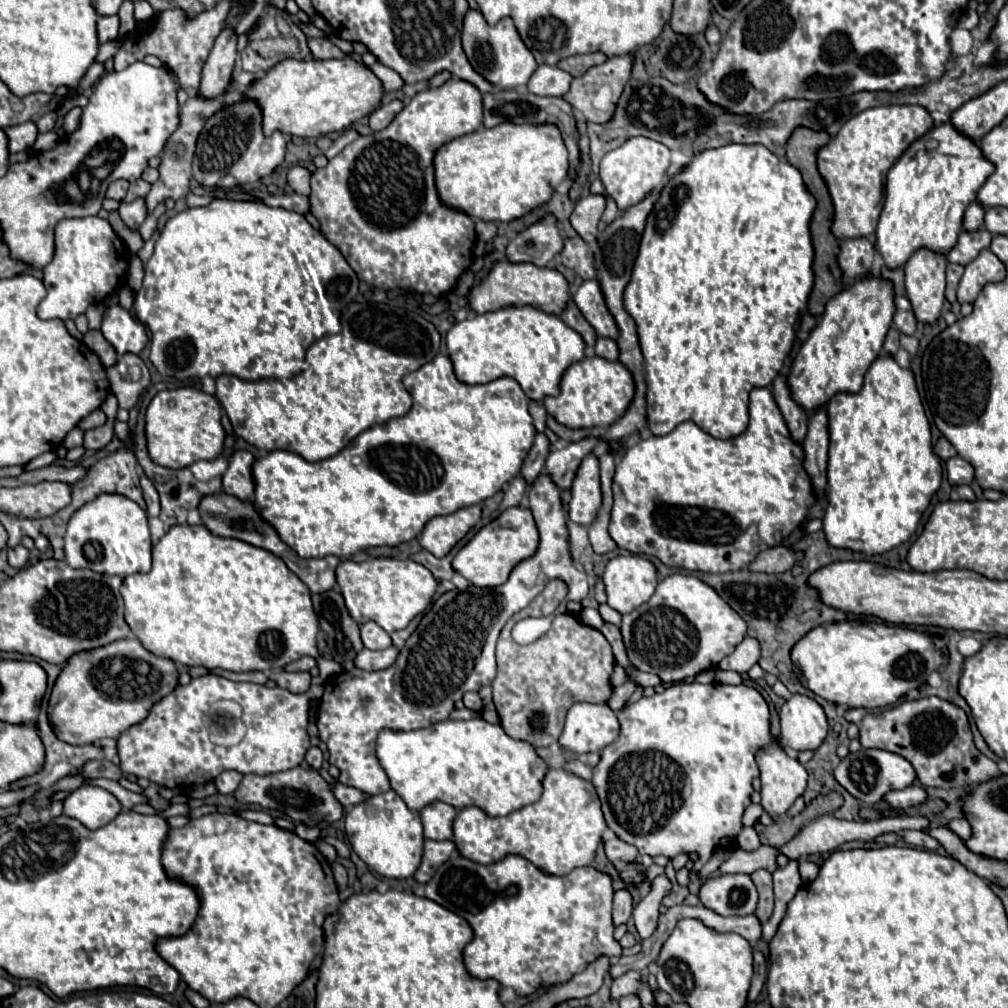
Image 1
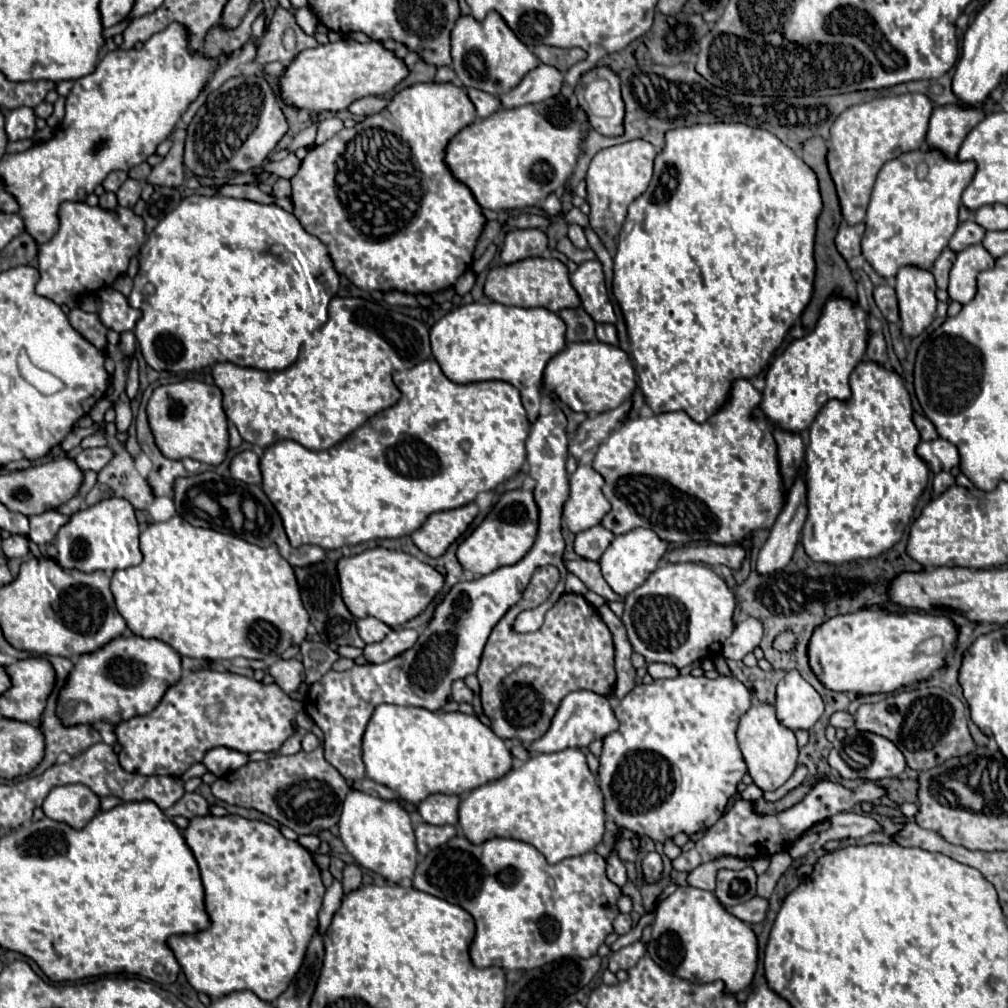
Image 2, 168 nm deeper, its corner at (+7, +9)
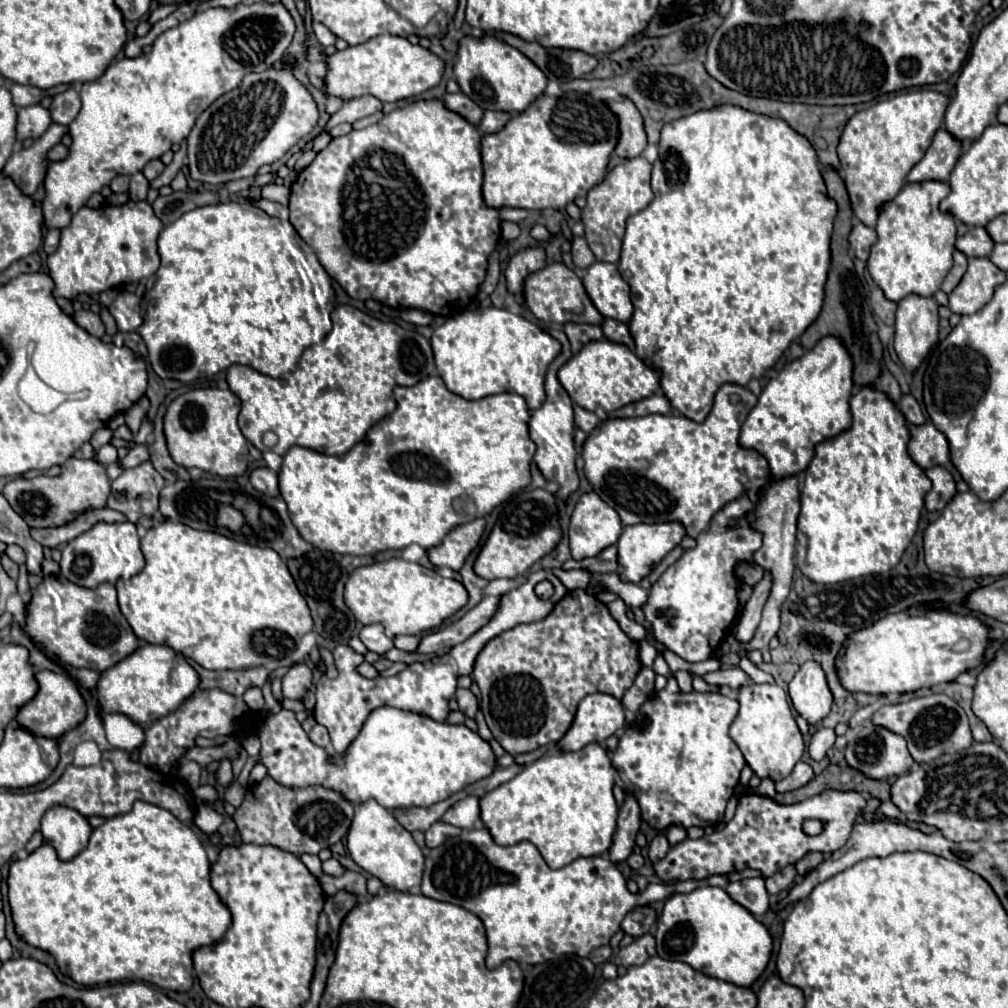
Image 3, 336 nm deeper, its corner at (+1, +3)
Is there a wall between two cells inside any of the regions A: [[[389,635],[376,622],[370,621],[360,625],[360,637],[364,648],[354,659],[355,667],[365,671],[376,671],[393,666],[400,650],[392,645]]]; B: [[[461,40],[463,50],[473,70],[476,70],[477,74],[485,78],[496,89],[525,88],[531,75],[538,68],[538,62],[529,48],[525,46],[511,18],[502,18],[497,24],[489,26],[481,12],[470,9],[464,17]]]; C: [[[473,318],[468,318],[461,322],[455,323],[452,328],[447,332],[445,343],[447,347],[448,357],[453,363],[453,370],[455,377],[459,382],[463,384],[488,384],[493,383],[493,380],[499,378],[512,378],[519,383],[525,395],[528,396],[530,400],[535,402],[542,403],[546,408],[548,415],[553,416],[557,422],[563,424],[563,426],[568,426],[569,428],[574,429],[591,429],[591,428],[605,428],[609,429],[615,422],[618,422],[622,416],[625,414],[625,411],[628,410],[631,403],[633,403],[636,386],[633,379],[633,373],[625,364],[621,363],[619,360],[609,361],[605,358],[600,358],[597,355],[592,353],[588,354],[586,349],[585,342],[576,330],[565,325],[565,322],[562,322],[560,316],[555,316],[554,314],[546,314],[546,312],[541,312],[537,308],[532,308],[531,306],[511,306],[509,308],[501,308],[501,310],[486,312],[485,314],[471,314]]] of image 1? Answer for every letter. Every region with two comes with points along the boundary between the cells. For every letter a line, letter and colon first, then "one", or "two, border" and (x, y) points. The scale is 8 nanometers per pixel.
A: two, border (392, 645), (375, 650), (364, 648)
B: one
C: two, border (587, 353), (575, 361), (560, 376), (558, 392), (554, 395), (547, 395), (542, 402)

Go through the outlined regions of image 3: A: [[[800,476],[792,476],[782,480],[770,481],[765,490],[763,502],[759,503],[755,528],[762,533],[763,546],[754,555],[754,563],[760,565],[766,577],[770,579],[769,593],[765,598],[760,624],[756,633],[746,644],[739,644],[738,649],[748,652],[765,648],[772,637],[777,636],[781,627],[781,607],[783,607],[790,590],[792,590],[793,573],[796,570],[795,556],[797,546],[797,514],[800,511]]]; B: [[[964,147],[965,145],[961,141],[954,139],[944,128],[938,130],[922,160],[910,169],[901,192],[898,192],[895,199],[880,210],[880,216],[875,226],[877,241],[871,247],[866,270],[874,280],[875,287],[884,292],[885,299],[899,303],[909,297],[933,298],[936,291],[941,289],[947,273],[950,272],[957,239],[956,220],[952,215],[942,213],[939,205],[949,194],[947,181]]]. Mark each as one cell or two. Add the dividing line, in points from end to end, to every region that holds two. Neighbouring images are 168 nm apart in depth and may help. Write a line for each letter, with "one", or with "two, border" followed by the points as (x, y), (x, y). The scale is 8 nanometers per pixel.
A: one
B: two, border (946, 182), (924, 180), (922, 182), (906, 183)

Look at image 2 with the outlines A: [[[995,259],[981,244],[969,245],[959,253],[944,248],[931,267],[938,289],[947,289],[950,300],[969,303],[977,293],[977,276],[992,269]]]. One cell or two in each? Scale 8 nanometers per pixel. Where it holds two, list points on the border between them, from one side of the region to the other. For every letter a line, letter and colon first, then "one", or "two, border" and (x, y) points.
A: two, border (957, 254), (949, 268), (947, 288)

